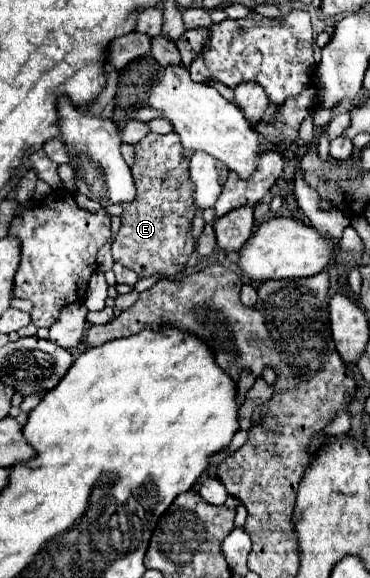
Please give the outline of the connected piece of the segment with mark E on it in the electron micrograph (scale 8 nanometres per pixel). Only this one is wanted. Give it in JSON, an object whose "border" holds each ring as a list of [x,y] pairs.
{"border":[[[147,134],[141,142],[135,144],[135,164],[133,164],[133,178],[137,186],[137,198],[123,206],[121,228],[117,238],[111,246],[113,260],[131,268],[145,276],[159,276],[159,278],[175,278],[185,270],[189,256],[193,254],[195,242],[187,230],[191,230],[193,216],[195,216],[195,202],[193,192],[195,186],[189,178],[189,158],[177,134]]]}

